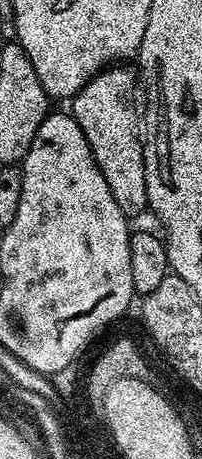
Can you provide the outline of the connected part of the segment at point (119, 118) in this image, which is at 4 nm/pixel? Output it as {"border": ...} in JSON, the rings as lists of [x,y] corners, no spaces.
{"border":[[[111,65],[105,71],[93,75],[84,89],[80,89],[69,100],[68,111],[76,125],[88,137],[92,157],[108,181],[108,190],[116,200],[116,205],[127,217],[147,214],[150,202],[148,189],[151,180],[146,180],[146,151],[142,148],[142,131],[138,128],[138,99],[134,96],[134,75],[126,65]]]}

